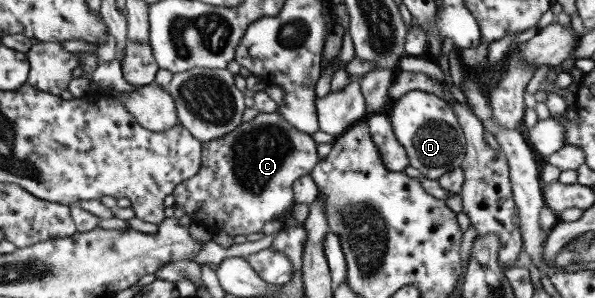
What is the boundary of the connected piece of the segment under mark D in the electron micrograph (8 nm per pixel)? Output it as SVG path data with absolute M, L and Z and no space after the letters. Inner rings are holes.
M412 90L393 100L385 114L392 125L396 141L406 151L408 165L419 171L424 178L436 180L462 163L465 137L456 114L443 99L426 91Z

